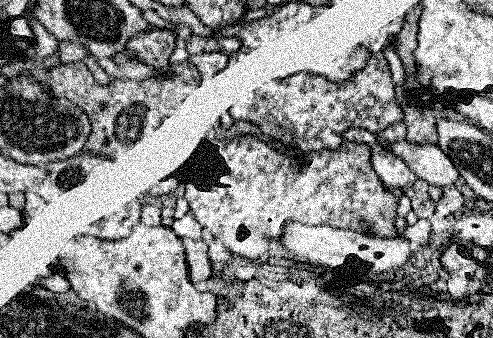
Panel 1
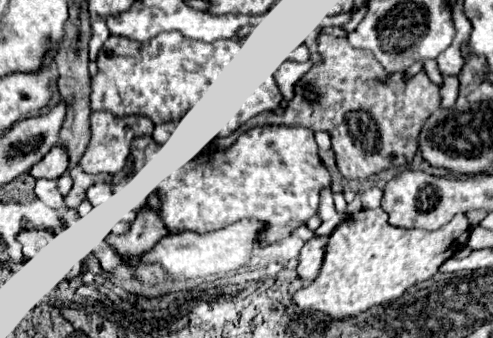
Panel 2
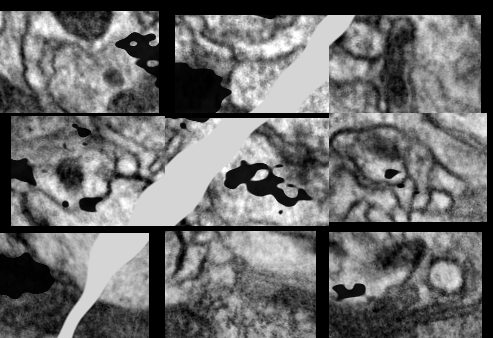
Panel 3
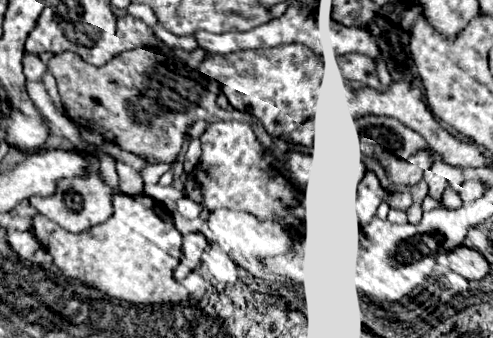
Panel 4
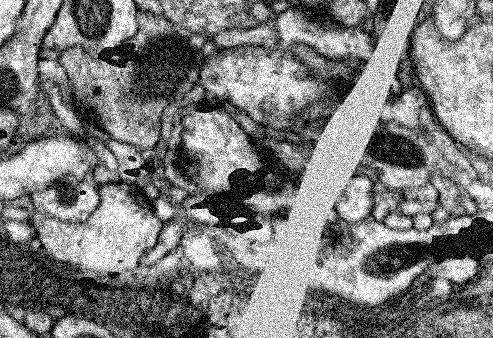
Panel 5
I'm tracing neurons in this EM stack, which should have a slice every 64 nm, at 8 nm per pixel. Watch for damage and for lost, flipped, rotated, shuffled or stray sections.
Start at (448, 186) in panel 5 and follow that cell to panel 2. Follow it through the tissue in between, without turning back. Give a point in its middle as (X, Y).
(72, 64)

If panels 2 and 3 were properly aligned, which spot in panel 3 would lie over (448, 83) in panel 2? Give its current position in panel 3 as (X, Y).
(33, 62)

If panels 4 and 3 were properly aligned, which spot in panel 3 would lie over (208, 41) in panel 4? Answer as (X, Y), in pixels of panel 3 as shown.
(242, 51)

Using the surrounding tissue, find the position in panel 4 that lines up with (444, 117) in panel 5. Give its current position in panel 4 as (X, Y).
(437, 108)

